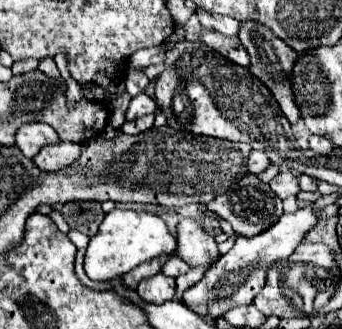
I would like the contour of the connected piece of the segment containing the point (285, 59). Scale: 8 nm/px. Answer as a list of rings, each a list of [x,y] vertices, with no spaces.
[[[240,22],[240,30],[238,30],[238,38],[240,42],[244,44],[244,48],[248,50],[250,54],[250,72],[260,78],[262,82],[266,82],[266,86],[272,90],[274,98],[278,100],[284,116],[288,118],[290,124],[296,124],[296,120],[300,118],[300,112],[294,104],[294,96],[290,94],[290,70],[292,70],[292,64],[294,64],[294,58],[296,58],[296,52],[280,38],[276,38],[276,34],[272,34],[268,30],[268,26],[260,24],[260,22]]]

